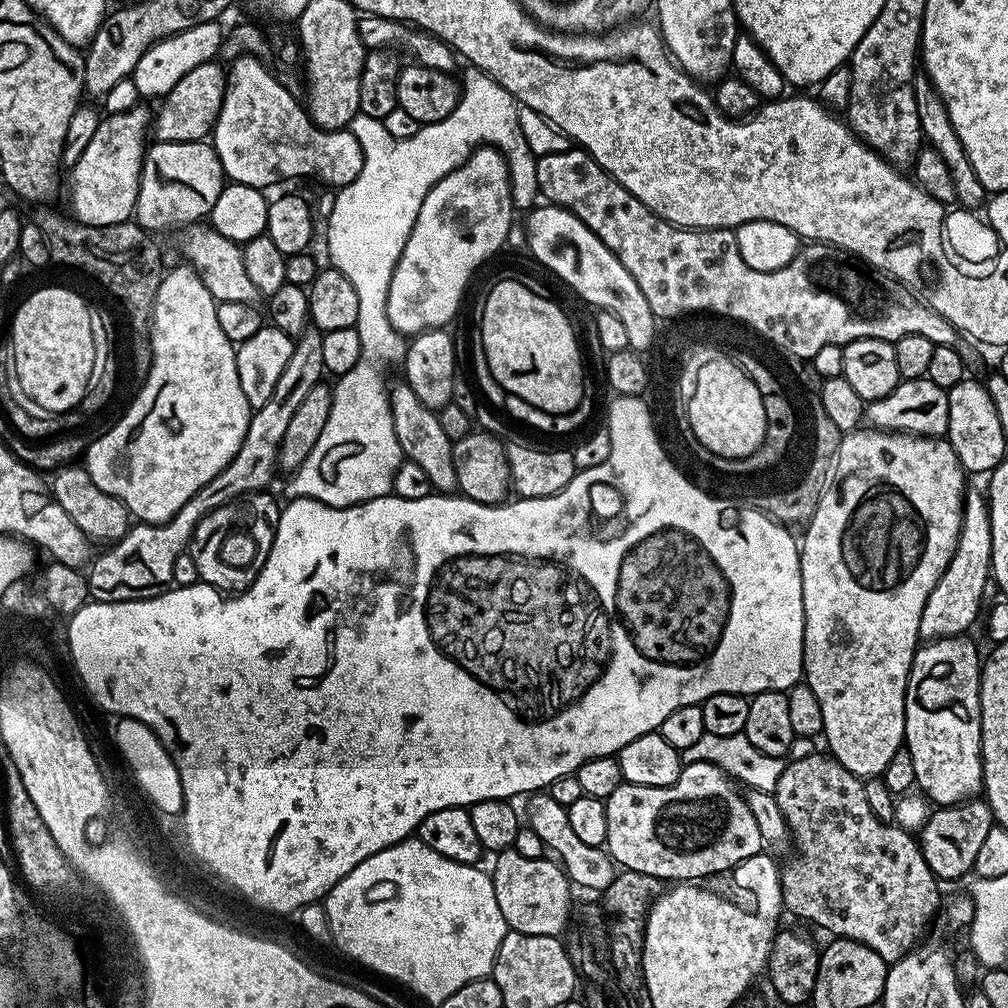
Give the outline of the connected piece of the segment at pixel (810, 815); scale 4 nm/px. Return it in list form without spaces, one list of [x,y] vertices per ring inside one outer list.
[[[815,754],[798,759],[789,759],[782,770],[782,776],[777,782],[774,791],[778,806],[782,810],[782,814],[786,818],[788,828],[792,832],[792,842],[794,845],[794,853],[796,857],[780,868],[780,889],[782,890],[782,908],[785,913],[793,912],[800,920],[809,920],[812,924],[817,924],[820,928],[832,932],[833,937],[843,938],[846,940],[857,940],[862,942],[874,950],[889,966],[897,964],[898,961],[908,953],[909,950],[915,948],[921,943],[924,931],[928,928],[928,923],[937,919],[938,913],[942,908],[942,899],[940,900],[940,888],[936,876],[930,870],[930,866],[926,866],[926,858],[922,854],[917,837],[911,832],[904,831],[903,828],[892,822],[879,820],[874,814],[874,810],[870,810],[870,802],[866,802],[866,790],[864,789],[864,780],[861,777],[850,774],[850,770],[846,770],[846,766],[842,766],[830,754]]]

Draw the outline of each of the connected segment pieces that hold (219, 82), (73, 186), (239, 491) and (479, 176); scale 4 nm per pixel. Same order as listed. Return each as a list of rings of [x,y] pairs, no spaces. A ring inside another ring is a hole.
[[[220,62],[194,66],[194,70],[190,70],[190,74],[186,74],[186,78],[182,78],[182,82],[178,82],[178,86],[174,86],[174,90],[170,90],[159,101],[160,109],[154,112],[155,139],[166,142],[194,142],[211,137],[226,85],[226,68]]]
[[[137,106],[125,112],[114,112],[101,119],[98,130],[94,130],[94,138],[90,138],[86,150],[82,150],[82,158],[74,162],[74,166],[67,173],[68,204],[72,207],[71,215],[81,224],[90,226],[114,226],[127,224],[133,219],[140,185],[140,171],[144,165],[144,135],[150,132],[150,112],[144,106]]]
[[[311,326],[295,337],[290,362],[286,362],[286,370],[282,370],[282,378],[278,378],[274,394],[270,394],[266,406],[253,411],[246,438],[226,470],[206,482],[206,486],[202,486],[202,490],[198,490],[198,494],[194,494],[194,498],[190,498],[190,502],[186,502],[186,506],[182,506],[182,510],[178,510],[178,514],[174,514],[174,518],[170,518],[167,524],[133,523],[121,540],[105,547],[108,549],[91,561],[86,575],[88,594],[93,601],[145,600],[165,591],[172,584],[174,561],[178,559],[178,554],[182,554],[191,545],[198,522],[202,522],[206,514],[221,508],[223,504],[233,503],[269,487],[272,475],[278,472],[280,447],[282,438],[286,438],[286,429],[290,427],[290,418],[294,418],[294,413],[298,406],[302,406],[306,394],[310,394],[310,390],[314,390],[314,386],[325,379],[322,362],[323,337],[324,333],[320,329]]]
[[[483,147],[478,149],[474,155],[469,158],[462,166],[458,166],[458,170],[454,170],[450,174],[446,174],[446,178],[442,178],[438,183],[432,187],[430,190],[430,194],[426,194],[426,198],[421,200],[420,209],[418,210],[418,218],[414,222],[414,230],[410,230],[410,238],[406,242],[406,246],[402,252],[402,258],[398,258],[398,266],[395,267],[394,278],[391,279],[390,284],[390,294],[388,295],[388,317],[390,318],[392,324],[397,328],[398,331],[403,332],[405,337],[411,338],[419,334],[419,332],[429,332],[431,328],[444,328],[448,326],[448,323],[451,322],[452,319],[456,316],[456,311],[460,308],[460,303],[464,300],[464,291],[469,291],[470,285],[473,283],[473,276],[476,273],[479,273],[481,269],[485,267],[492,260],[491,256],[495,254],[496,251],[499,250],[500,247],[504,248],[508,243],[508,232],[511,230],[514,225],[514,219],[512,219],[512,215],[514,215],[514,209],[512,207],[512,183],[510,182],[510,170],[508,169],[508,163],[506,162],[506,158],[497,150],[497,148]]]

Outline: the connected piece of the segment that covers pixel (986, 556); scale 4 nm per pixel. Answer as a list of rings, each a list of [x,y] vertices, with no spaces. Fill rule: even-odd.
[[[969,491],[964,497],[964,513],[954,558],[950,558],[950,566],[946,566],[942,578],[938,578],[938,586],[930,590],[930,598],[926,598],[926,606],[922,606],[921,637],[929,641],[965,635],[969,631],[967,628],[976,619],[977,621],[981,619],[980,603],[984,600],[984,591],[987,590],[988,584],[990,588],[991,574],[992,543],[988,502],[983,491]]]

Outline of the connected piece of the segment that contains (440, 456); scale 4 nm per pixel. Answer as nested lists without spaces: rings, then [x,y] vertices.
[[[407,382],[393,383],[388,397],[390,410],[394,414],[394,434],[398,434],[398,446],[402,446],[405,460],[418,462],[426,478],[430,478],[433,489],[440,494],[452,494],[457,491],[458,474],[454,472],[454,454],[452,442],[442,431],[442,422],[433,409],[427,408],[418,394],[410,390]]]

